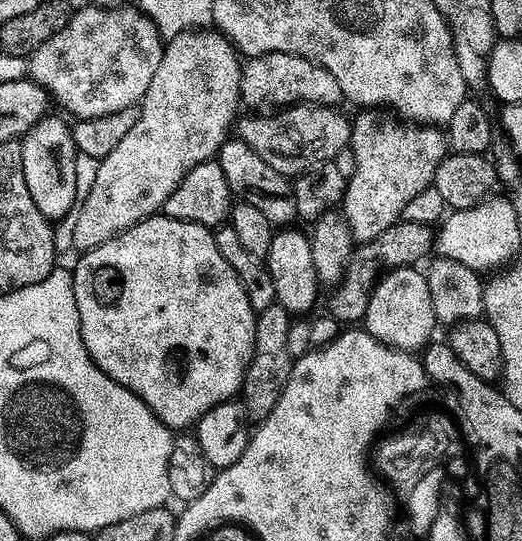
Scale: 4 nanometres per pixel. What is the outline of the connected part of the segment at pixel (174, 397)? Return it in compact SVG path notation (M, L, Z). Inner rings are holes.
M167 216L144 218L126 232L98 244L93 250L83 251L79 257L76 266L71 267L74 300L78 304L82 340L90 352L92 362L98 364L98 368L102 368L102 372L106 372L110 380L122 384L122 388L137 394L152 409L154 416L162 420L164 426L173 432L187 431L184 429L187 426L188 429L195 427L200 418L206 416L206 412L210 412L218 404L235 399L241 393L244 373L252 363L256 343L257 311L252 309L250 300L246 300L246 288L242 288L234 268L230 268L230 264L226 264L226 259L222 257L222 252L218 252L216 235L209 227Z

